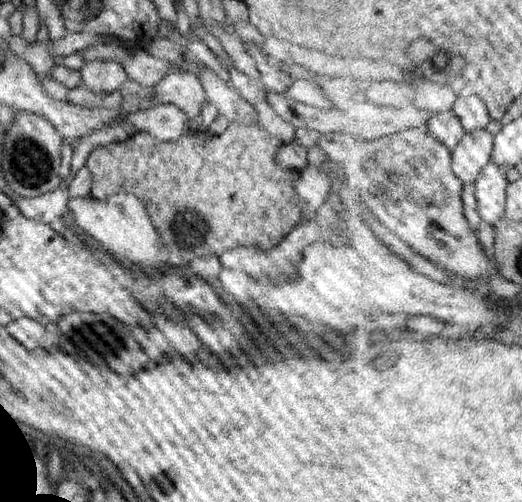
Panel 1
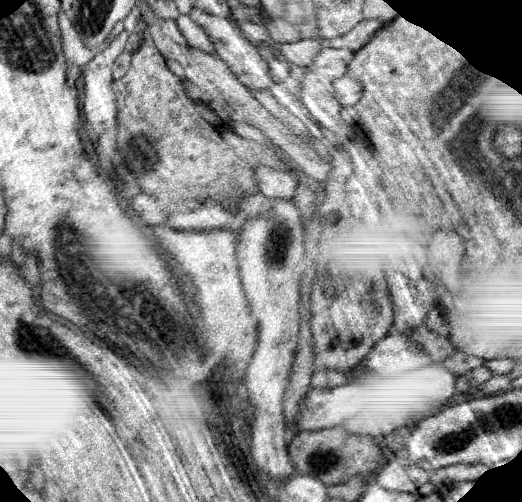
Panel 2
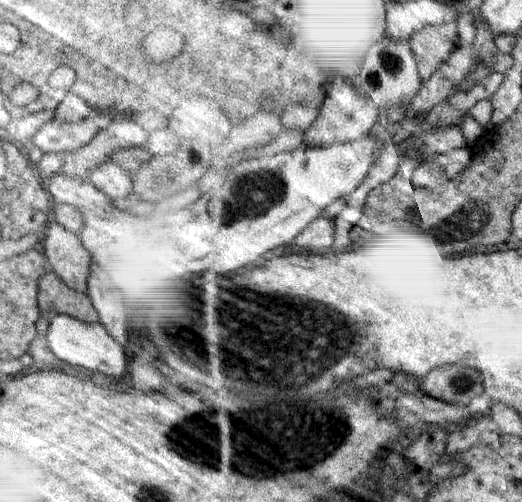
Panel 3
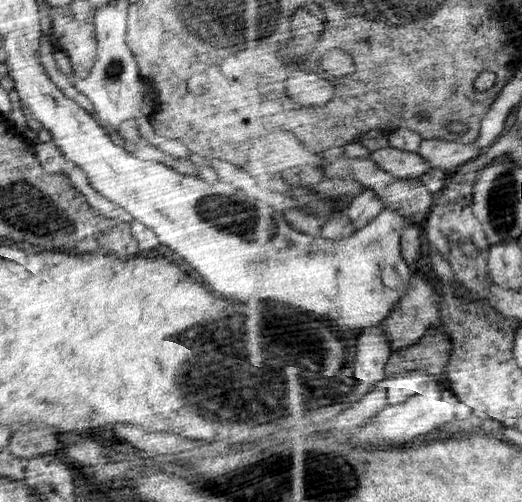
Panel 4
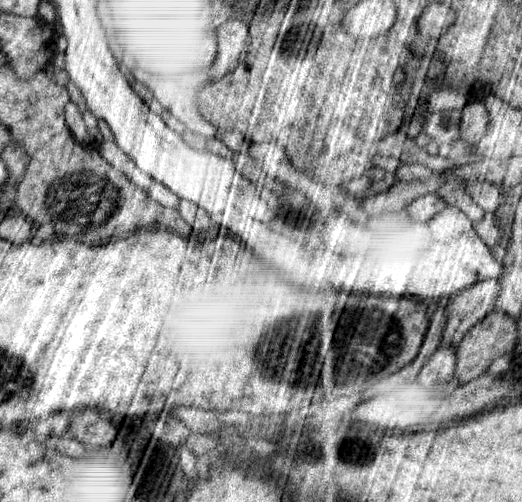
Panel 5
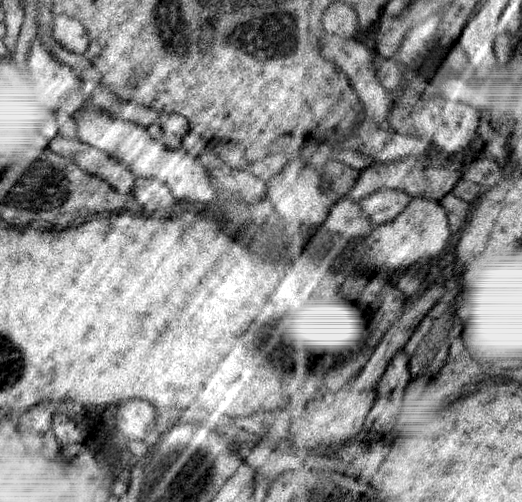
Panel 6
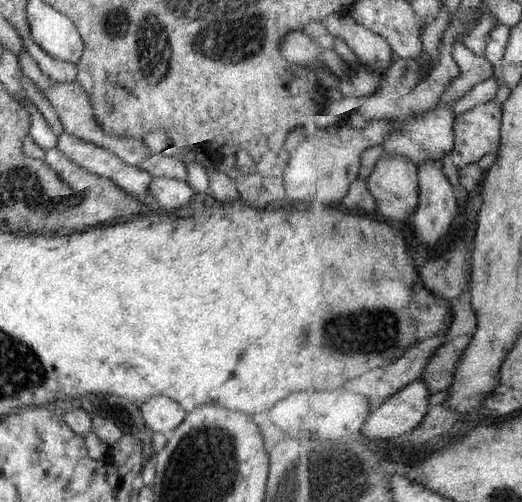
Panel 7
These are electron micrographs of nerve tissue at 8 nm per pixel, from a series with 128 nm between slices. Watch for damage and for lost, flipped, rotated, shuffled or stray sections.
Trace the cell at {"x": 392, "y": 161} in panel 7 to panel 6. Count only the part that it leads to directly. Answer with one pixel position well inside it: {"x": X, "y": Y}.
{"x": 385, "y": 206}

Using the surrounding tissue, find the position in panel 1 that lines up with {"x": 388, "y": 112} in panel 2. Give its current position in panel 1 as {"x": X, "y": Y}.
{"x": 287, "y": 16}

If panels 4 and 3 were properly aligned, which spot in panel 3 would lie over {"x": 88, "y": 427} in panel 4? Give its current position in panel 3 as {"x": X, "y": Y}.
{"x": 403, "y": 382}

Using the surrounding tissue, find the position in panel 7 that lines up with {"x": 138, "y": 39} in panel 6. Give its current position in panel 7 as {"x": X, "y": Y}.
{"x": 126, "y": 45}

